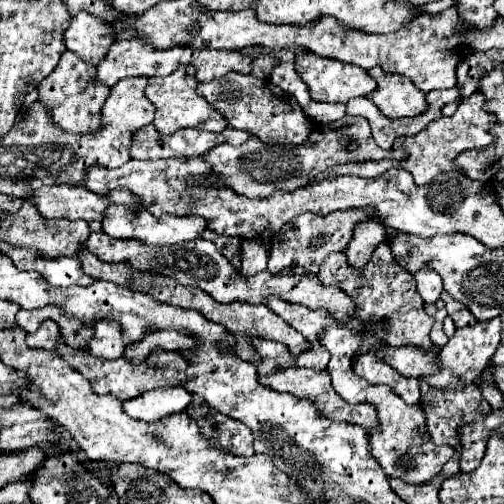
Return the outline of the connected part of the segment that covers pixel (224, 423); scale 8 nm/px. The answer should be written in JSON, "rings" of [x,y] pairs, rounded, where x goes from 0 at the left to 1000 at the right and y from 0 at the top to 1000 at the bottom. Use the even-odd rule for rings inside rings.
{"rings":[[[373,804],[369,819],[393,839],[401,859],[425,875],[429,887],[448,891],[476,907],[504,903],[500,887],[504,863],[484,839],[452,831],[448,823],[417,812],[413,804],[393,804],[393,808]]]}

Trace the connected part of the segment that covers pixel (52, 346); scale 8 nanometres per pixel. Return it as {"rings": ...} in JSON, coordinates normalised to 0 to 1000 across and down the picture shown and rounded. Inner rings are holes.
{"rings":[[[87,637],[83,649],[52,669],[52,685],[63,692],[95,692],[115,700],[115,673],[123,669],[119,649],[107,637]]]}

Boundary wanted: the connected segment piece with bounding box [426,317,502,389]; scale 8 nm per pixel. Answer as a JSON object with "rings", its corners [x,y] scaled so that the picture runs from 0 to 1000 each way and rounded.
{"rings":[[[980,629],[972,637],[948,637],[937,649],[905,653],[901,669],[889,677],[889,685],[879,688],[871,702],[877,726],[873,740],[849,748],[845,756],[869,772],[917,772],[917,764],[944,756],[948,740],[960,736],[972,708],[984,700],[984,692],[992,685],[992,657],[996,657],[992,629]]]}

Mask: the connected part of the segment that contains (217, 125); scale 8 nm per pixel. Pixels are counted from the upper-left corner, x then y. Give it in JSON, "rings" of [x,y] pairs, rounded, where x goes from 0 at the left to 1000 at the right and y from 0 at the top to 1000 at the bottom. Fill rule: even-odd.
{"rings":[[[345,141],[333,153],[298,153],[294,157],[290,192],[310,212],[306,252],[317,264],[337,268],[353,256],[373,256],[373,252],[405,256],[405,260],[421,260],[421,264],[437,264],[440,256],[448,256],[448,236],[433,220],[417,216],[417,208],[409,208],[409,200],[401,200],[401,192],[393,192],[389,169],[393,169],[393,161],[385,157],[385,141],[373,141],[373,145]]]}

